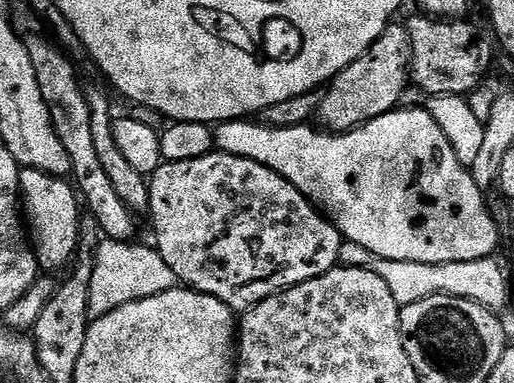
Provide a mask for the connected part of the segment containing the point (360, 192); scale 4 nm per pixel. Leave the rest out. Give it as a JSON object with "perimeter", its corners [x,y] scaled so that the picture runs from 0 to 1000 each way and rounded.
{"perimeter":[[[774,282],[757,298],[737,303],[714,324],[695,329],[687,339],[669,345],[623,345],[615,350],[607,326],[595,324],[574,334],[543,334],[541,329],[519,329],[500,313],[455,313],[432,319],[418,339],[418,381],[432,402],[449,407],[473,407],[481,418],[496,418],[519,439],[533,444],[543,460],[556,465],[593,517],[601,520],[611,538],[623,543],[632,567],[648,582],[648,593],[663,606],[671,632],[698,637],[698,648],[714,648],[739,674],[751,674],[763,684],[813,684],[833,695],[864,695],[885,684],[932,684],[949,676],[949,663],[959,663],[967,653],[967,580],[951,561],[951,548],[944,540],[946,509],[920,475],[920,457],[914,436],[893,423],[891,407],[877,386],[877,373],[870,355],[862,350],[862,337],[846,319],[833,285],[788,287]]]}

